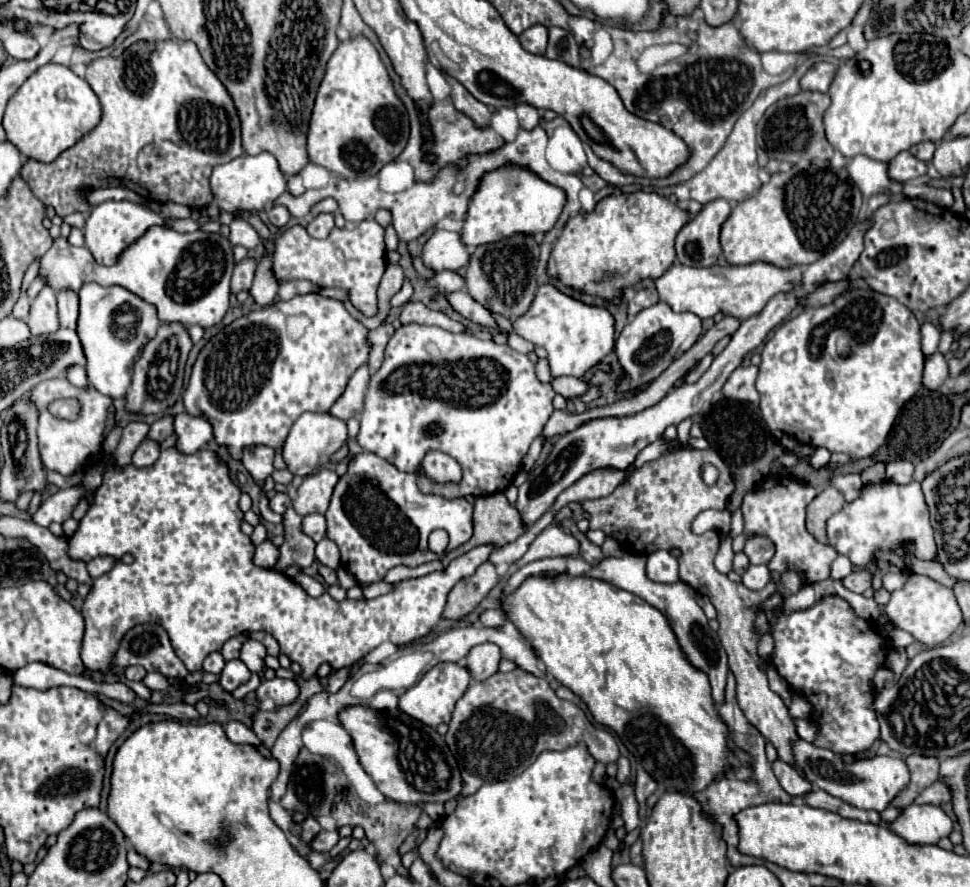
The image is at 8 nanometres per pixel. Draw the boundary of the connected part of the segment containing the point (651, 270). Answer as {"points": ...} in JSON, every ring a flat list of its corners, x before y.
{"points":[[655,192,611,194,597,202,593,212,571,216,557,238,547,272,563,284,619,302,619,292,639,280,659,278,675,262,675,236,687,224,689,212,669,196]]}

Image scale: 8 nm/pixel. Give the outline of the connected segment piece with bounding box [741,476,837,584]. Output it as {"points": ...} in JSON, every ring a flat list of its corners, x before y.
{"points":[[769,476,761,486,745,494,741,506,745,532,765,536,775,544,775,556,771,558,767,568,771,572,787,572,787,570,801,572,805,584,817,584,821,580,827,580,831,562,837,558,837,552,831,546,819,544,805,530,805,508,815,496,817,490,801,480,789,476]]}

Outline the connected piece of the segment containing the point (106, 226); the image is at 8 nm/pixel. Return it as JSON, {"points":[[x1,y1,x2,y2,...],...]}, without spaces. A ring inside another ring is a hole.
{"points":[[107,200,99,206,95,206,87,218,87,224,83,228,85,234,85,246,89,248,89,252,93,254,93,258,103,264,103,266,111,266,115,264,115,260,119,260,119,256,123,254,123,248,127,248,127,244,135,244,135,240,139,240,139,236,143,236,143,232,147,232,147,228,151,226,167,226,165,218,149,208,143,208,139,204,121,200]]}

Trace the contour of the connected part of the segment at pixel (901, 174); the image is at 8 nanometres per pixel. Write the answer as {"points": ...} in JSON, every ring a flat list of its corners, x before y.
{"points":[[901,152,889,162,889,178,897,182,909,182,927,172,927,164,917,160,911,152]]}

